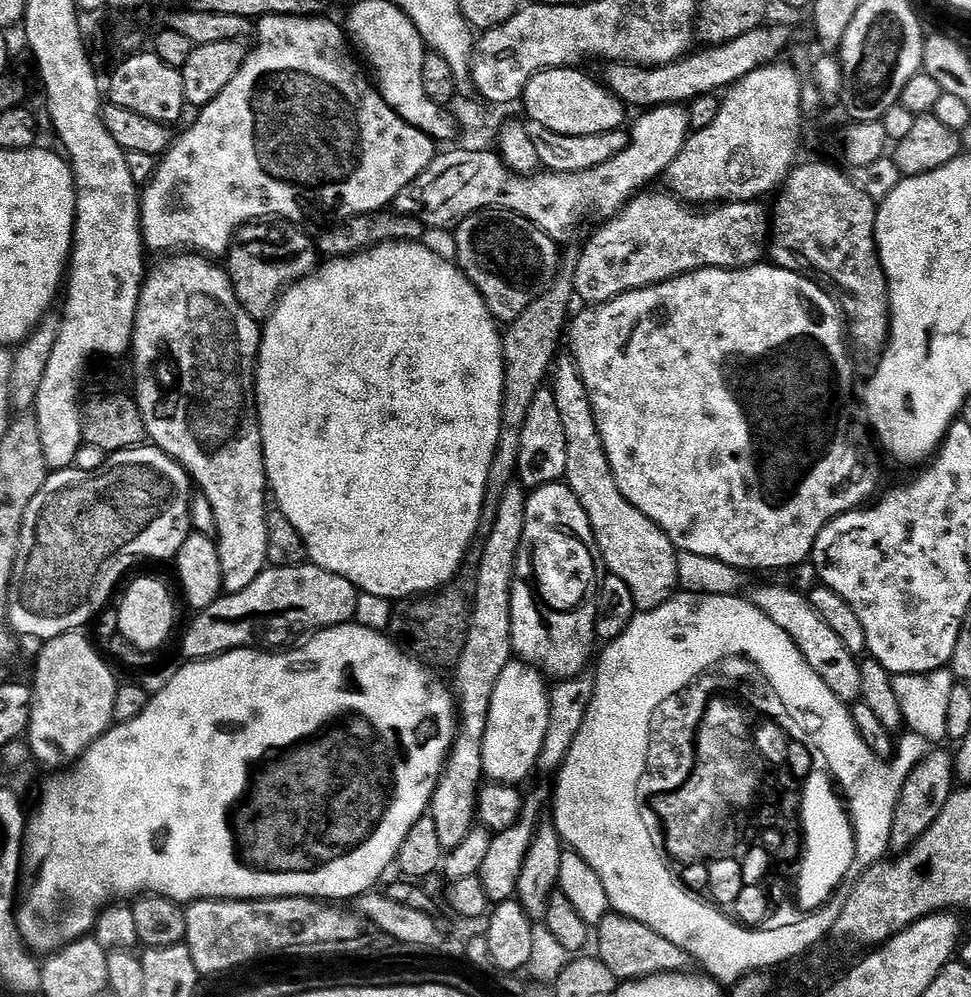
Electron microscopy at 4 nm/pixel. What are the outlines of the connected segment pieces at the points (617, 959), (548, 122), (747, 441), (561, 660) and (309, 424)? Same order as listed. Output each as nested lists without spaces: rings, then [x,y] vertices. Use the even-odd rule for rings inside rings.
[[[612,910],[604,916],[594,932],[594,948],[602,963],[621,981],[638,980],[642,976],[657,976],[662,972],[677,972],[689,967],[690,958],[674,942],[666,942],[658,930],[650,930],[642,922],[621,916]]]
[[[548,68],[539,72],[524,87],[522,105],[528,111],[528,120],[538,122],[538,126],[546,126],[546,130],[554,130],[554,134],[567,136],[585,136],[586,134],[602,134],[623,125],[626,105],[619,100],[603,83],[591,80],[586,73],[575,68]]]
[[[757,262],[747,268],[700,268],[647,288],[621,292],[605,299],[595,311],[584,310],[588,312],[573,315],[566,332],[567,339],[568,336],[572,339],[570,356],[588,391],[618,490],[646,518],[654,521],[680,552],[702,554],[702,558],[714,558],[741,570],[796,568],[803,560],[805,563],[812,555],[820,531],[834,517],[859,509],[863,505],[860,503],[878,487],[873,476],[852,476],[856,456],[844,444],[844,428],[840,428],[840,412],[846,406],[844,391],[852,368],[844,349],[846,324],[836,301],[799,272],[777,268],[772,262],[764,263]]]
[[[543,483],[539,485],[529,495],[528,505],[526,506],[526,526],[522,530],[522,546],[520,547],[520,553],[518,558],[524,558],[521,552],[532,552],[534,554],[534,560],[516,560],[516,572],[520,575],[520,580],[532,580],[532,584],[528,584],[528,588],[532,588],[532,592],[536,592],[536,604],[568,604],[568,608],[560,608],[560,612],[548,612],[548,608],[544,608],[544,616],[536,616],[536,620],[524,620],[524,624],[512,624],[512,628],[520,628],[520,644],[512,644],[513,653],[521,661],[528,664],[532,668],[536,668],[545,677],[553,676],[553,681],[559,682],[564,680],[572,680],[581,675],[585,671],[588,659],[589,664],[593,659],[592,656],[592,644],[597,643],[596,627],[594,626],[594,614],[596,613],[596,591],[600,585],[600,577],[602,572],[584,572],[584,568],[588,568],[588,564],[602,564],[602,557],[600,555],[599,546],[590,546],[582,536],[576,536],[576,532],[572,532],[570,528],[548,528],[548,526],[554,526],[554,522],[586,522],[587,520],[554,520],[554,518],[582,518],[582,516],[588,516],[586,510],[582,510],[582,506],[578,502],[578,498],[573,492],[569,492],[567,487],[553,486],[551,483]],[[564,556],[572,556],[572,576],[568,576],[568,584],[552,584],[552,580],[556,580],[556,572],[560,572],[560,568],[564,568]]]
[[[398,240],[372,246],[372,256],[376,256],[376,260],[384,260],[384,272],[376,272],[376,276],[384,276],[384,280],[376,280],[376,300],[380,300],[380,304],[376,304],[376,308],[368,308],[368,312],[372,312],[372,332],[376,332],[376,336],[368,336],[368,328],[364,328],[364,324],[368,324],[368,320],[364,320],[364,308],[356,308],[356,300],[344,300],[344,328],[340,328],[340,324],[332,324],[332,328],[307,328],[308,332],[316,332],[316,336],[303,336],[301,332],[292,336],[292,328],[288,328],[288,336],[262,336],[258,359],[255,361],[257,364],[256,408],[254,404],[254,412],[258,417],[258,434],[264,443],[264,469],[268,475],[268,486],[271,495],[273,497],[276,495],[275,507],[294,526],[294,530],[298,530],[298,534],[304,543],[307,559],[311,563],[317,564],[322,570],[330,570],[334,574],[346,578],[346,582],[353,584],[360,592],[399,602],[405,598],[415,597],[417,594],[431,594],[451,585],[453,583],[452,579],[456,576],[456,571],[460,568],[460,563],[464,560],[464,555],[468,552],[468,547],[472,544],[472,539],[475,538],[476,532],[481,531],[480,515],[484,509],[484,495],[488,489],[488,476],[494,471],[492,462],[494,463],[497,459],[496,447],[499,442],[500,419],[502,418],[503,339],[499,331],[496,333],[498,321],[486,306],[482,294],[468,281],[468,276],[460,271],[453,261],[438,258],[438,254],[434,254],[434,250],[427,248],[423,242],[413,242],[411,240]]]

